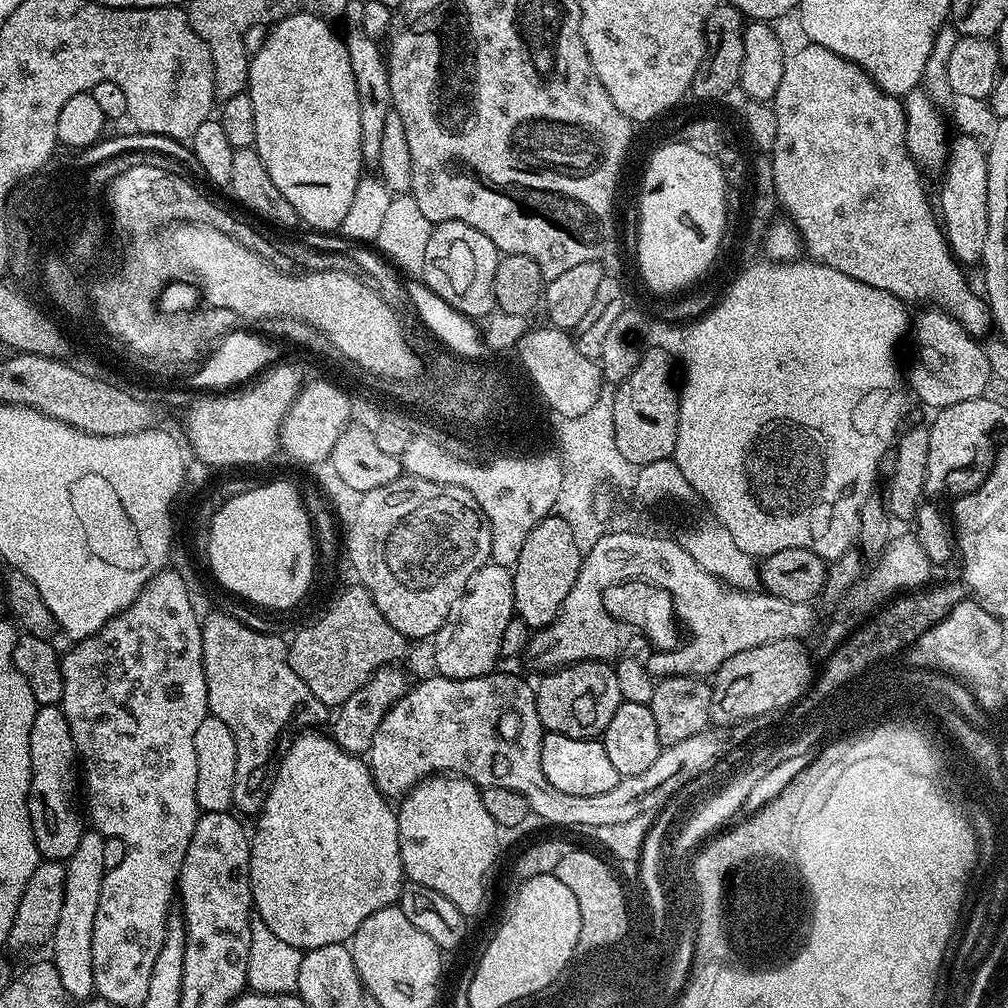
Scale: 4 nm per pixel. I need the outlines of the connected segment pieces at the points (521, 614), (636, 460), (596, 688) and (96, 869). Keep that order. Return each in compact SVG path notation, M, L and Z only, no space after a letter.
M555 514L545 516L538 526L534 526L534 530L530 530L530 534L526 534L522 554L518 554L518 562L512 568L512 581L515 615L528 629L539 630L554 623L564 607L566 594L570 594L578 578L581 559L573 531Z
M660 348L643 353L638 366L615 389L614 435L619 453L628 458L633 466L658 459L669 459L676 450L676 435L680 421L680 394L674 393L669 379L669 367L673 357Z
M582 660L579 664L569 664L549 671L545 676L548 677L541 684L535 685L538 718L542 727L549 732L566 734L570 738L595 740L603 737L606 726L610 726L610 718L614 718L614 712L622 702L615 667L603 660Z
M86 830L74 849L74 854L64 864L66 870L66 894L62 894L62 914L58 918L58 926L54 930L50 941L50 959L55 964L58 974L62 978L62 986L69 997L76 996L77 1001L89 999L95 993L94 974L92 973L92 938L94 928L94 914L98 912L98 894L102 886L102 878L106 871L102 846L105 837L95 830Z

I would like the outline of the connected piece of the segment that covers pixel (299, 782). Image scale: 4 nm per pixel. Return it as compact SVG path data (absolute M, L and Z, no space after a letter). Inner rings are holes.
M304 732L288 748L288 753L280 760L280 769L272 780L272 789L267 789L264 803L259 809L256 820L256 833L250 836L252 849L250 850L250 886L252 887L252 907L255 915L282 942L290 942L290 946L301 950L317 948L318 946L334 946L335 944L347 945L352 936L374 914L383 908L393 907L400 899L400 892L404 889L406 877L404 863L400 857L400 835L398 834L398 822L389 797L383 796L376 788L372 780L372 770L359 755L346 751L338 746L331 735L320 732Z

